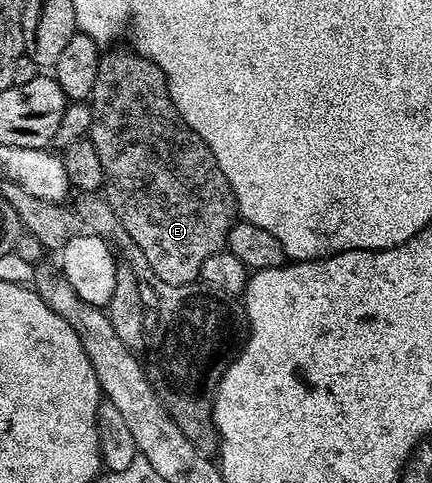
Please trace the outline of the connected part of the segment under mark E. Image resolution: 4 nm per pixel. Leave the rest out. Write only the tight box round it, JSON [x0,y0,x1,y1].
[88,47,239,285]

